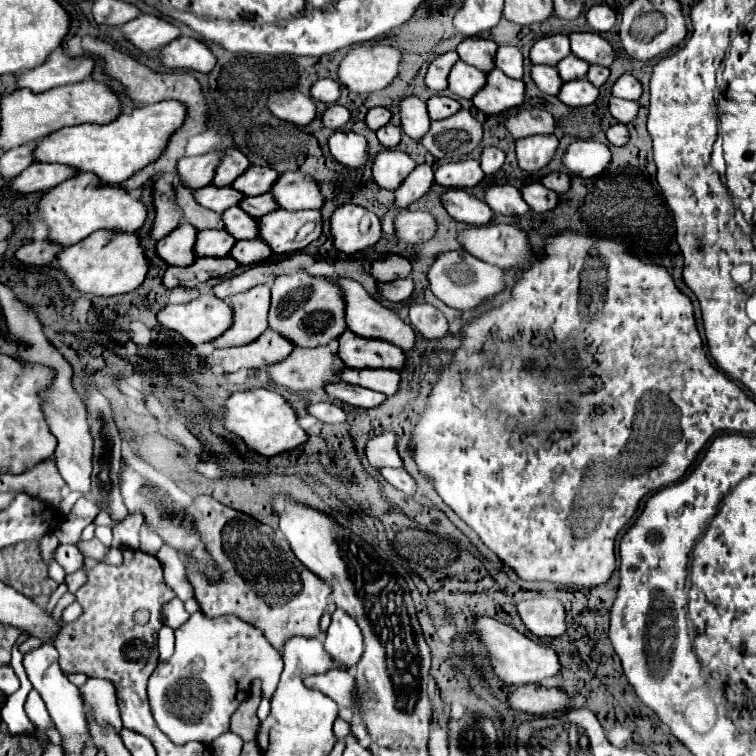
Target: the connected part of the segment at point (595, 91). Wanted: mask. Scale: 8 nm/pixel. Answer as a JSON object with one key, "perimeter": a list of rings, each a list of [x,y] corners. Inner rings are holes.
{"perimeter":[[[587,78],[581,80],[571,80],[565,82],[559,96],[557,96],[563,104],[579,108],[579,106],[589,106],[593,102],[597,102],[599,98],[599,88],[595,88]]]}

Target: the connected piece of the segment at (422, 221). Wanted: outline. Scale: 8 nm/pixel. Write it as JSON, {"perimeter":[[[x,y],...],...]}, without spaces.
{"perimeter":[[[403,212],[397,216],[397,236],[399,240],[403,242],[409,242],[409,244],[421,244],[421,242],[427,242],[435,236],[437,232],[437,226],[439,222],[435,220],[435,216],[431,212]]]}

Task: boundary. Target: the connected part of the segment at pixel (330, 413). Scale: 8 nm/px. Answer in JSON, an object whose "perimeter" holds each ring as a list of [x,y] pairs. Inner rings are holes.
{"perimeter":[[[317,402],[317,404],[309,404],[309,414],[319,418],[321,422],[327,422],[327,424],[339,424],[339,422],[345,422],[347,420],[347,414],[331,404],[331,402]]]}

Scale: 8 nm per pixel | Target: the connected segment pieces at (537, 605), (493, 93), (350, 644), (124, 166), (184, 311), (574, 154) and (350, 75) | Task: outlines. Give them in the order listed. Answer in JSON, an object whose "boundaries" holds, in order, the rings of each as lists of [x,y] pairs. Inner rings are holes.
{"boundaries":[[[[535,596],[517,604],[519,616],[523,624],[529,628],[531,634],[545,638],[545,636],[561,636],[567,630],[565,624],[565,608],[557,598],[549,596]]],[[[497,68],[487,74],[485,88],[473,98],[473,106],[487,116],[509,112],[525,100],[525,82],[503,76]]],[[[341,608],[333,612],[323,646],[337,662],[349,668],[355,666],[363,654],[363,636],[359,632],[359,626]]],[[[163,100],[143,108],[133,108],[131,112],[123,112],[117,120],[109,124],[79,124],[79,126],[61,128],[49,134],[47,138],[39,140],[39,146],[35,150],[35,162],[69,164],[69,166],[75,166],[79,172],[95,172],[107,184],[119,184],[131,178],[133,174],[137,174],[139,170],[143,170],[145,166],[153,164],[163,154],[163,148],[169,144],[173,132],[177,132],[185,120],[187,120],[187,106],[183,102]]],[[[201,294],[189,304],[169,304],[157,314],[163,326],[177,330],[195,346],[211,342],[227,332],[231,318],[231,304],[213,294]]],[[[579,140],[567,148],[563,162],[571,174],[595,178],[611,166],[611,150],[595,140]]],[[[365,44],[349,50],[339,64],[339,82],[357,94],[387,88],[399,76],[401,52],[393,46]]]]}

